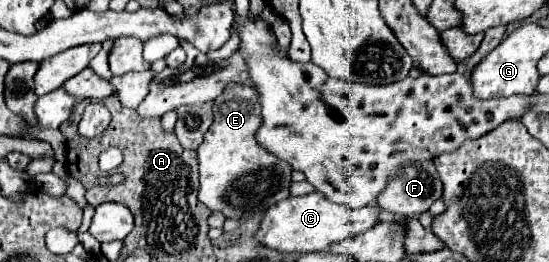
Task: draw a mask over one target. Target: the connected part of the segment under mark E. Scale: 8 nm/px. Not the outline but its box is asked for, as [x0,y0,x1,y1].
[197,85,291,219]

